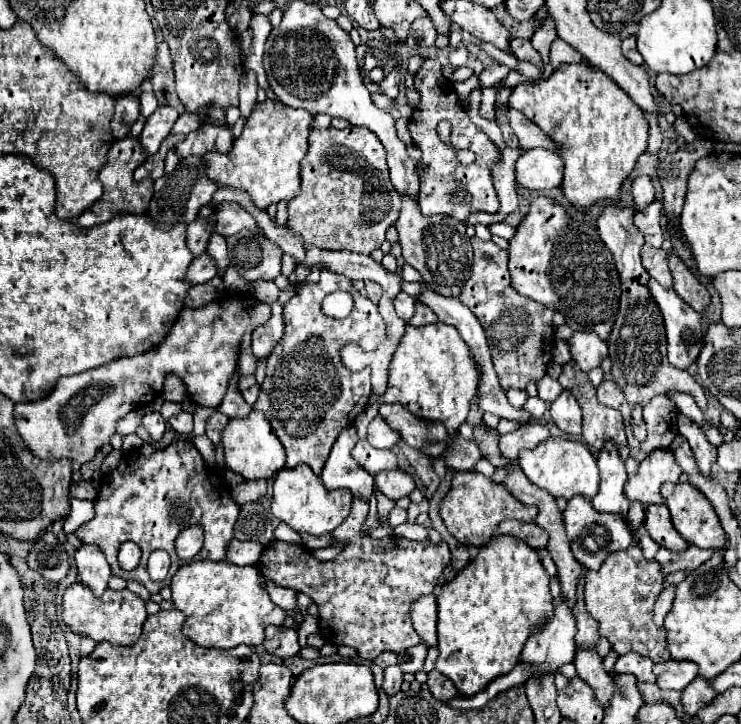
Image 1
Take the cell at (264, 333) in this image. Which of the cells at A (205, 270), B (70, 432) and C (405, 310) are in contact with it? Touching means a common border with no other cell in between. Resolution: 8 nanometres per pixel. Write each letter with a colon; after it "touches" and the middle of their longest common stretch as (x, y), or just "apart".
A: apart
B: touches (267, 321)
C: apart

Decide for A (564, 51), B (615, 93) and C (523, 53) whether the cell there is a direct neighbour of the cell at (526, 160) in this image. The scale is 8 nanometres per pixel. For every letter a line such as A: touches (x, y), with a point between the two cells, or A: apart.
A: apart
B: touches (563, 168)
C: apart

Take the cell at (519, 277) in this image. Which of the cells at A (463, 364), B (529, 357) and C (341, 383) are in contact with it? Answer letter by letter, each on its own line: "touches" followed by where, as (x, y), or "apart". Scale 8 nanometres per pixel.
A: apart
B: touches (521, 293)
C: apart

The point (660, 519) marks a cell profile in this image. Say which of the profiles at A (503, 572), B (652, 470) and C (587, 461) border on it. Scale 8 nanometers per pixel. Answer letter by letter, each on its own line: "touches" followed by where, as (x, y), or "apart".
A: apart
B: touches (654, 504)
C: apart

